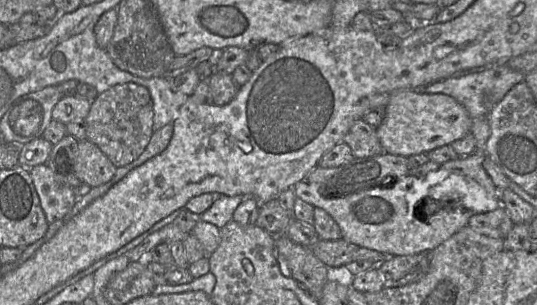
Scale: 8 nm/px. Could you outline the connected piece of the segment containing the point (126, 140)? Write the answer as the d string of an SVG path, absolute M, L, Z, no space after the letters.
M135 83L118 84L98 94L85 118L87 140L97 145L116 167L136 160L150 142L153 130L153 104L150 92Z

